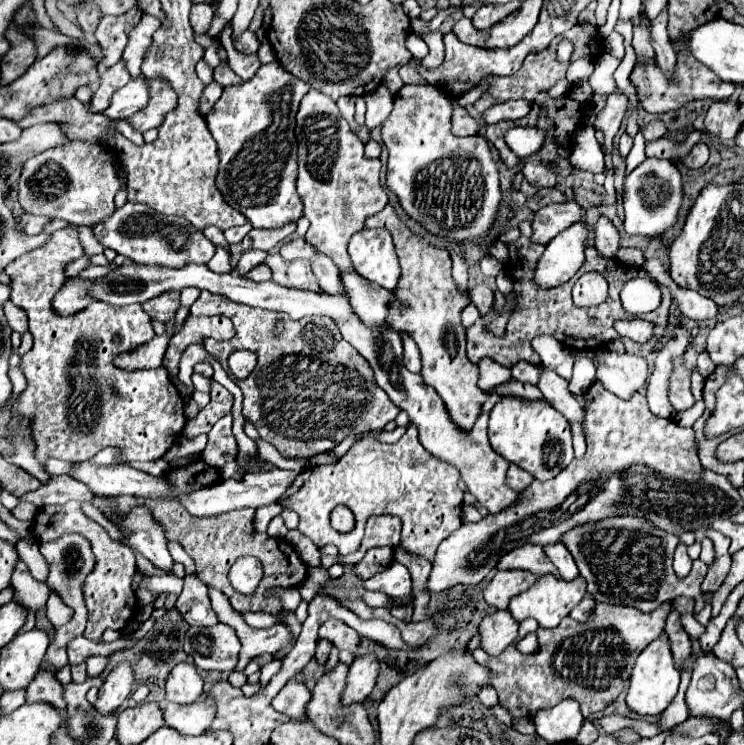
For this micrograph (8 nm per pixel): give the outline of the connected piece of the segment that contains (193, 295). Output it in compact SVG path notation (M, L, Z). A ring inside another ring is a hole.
M186 287L181 290L180 302L182 306L190 307L200 295L200 290L195 287Z

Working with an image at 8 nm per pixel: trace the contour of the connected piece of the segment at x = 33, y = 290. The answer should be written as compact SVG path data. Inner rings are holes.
M68 225L50 235L50 239L22 257L14 259L4 271L12 277L12 303L22 307L30 319L30 333L34 335L34 347L22 357L22 373L28 379L28 387L16 403L12 403L12 421L10 425L20 425L28 419L28 427L34 439L34 457L44 467L48 459L62 459L82 463L90 459L104 447L122 447L126 461L156 461L168 447L182 435L186 425L184 399L176 391L164 367L158 369L136 369L126 371L116 367L112 361L120 353L130 353L140 345L154 339L154 329L150 317L142 311L140 305L108 305L108 303L90 303L86 309L74 315L58 315L52 307L54 293L58 287L68 281L66 265L84 255L78 237L78 225Z

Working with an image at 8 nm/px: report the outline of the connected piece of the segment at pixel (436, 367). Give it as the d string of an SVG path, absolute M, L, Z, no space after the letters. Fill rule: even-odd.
M392 205L366 219L366 227L384 227L392 233L396 253L400 259L402 277L394 289L400 305L392 309L392 325L408 329L422 355L422 377L432 385L442 401L448 405L450 417L470 429L480 415L482 403L488 395L478 387L478 367L466 357L466 329L460 323L460 311L470 303L466 293L460 293L452 279L452 259L446 249L430 245L426 239L412 235L412 231L398 219ZM408 305L408 309L404 309Z

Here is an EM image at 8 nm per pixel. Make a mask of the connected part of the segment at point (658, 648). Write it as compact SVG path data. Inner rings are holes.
M662 633L638 655L636 665L632 669L626 703L632 711L636 711L640 715L658 715L670 705L670 701L674 699L674 695L678 691L678 685L680 685L680 671L674 667L674 657L670 651L668 635Z

